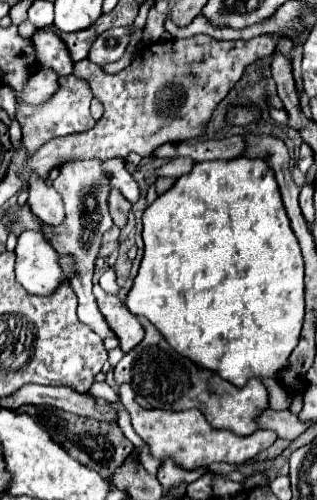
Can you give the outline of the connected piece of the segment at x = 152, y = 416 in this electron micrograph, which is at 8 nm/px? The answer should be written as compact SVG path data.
M123 383L119 388L118 397L120 403L127 409L131 417L134 431L144 439L144 443L150 447L150 453L154 459L172 459L178 467L182 469L198 469L206 467L216 461L224 463L242 463L246 459L256 457L260 451L268 449L278 437L274 431L268 429L258 429L248 437L234 435L224 429L214 429L206 417L198 409L188 409L188 411L160 411L160 409L142 409L136 405L135 397L137 393L128 385Z

